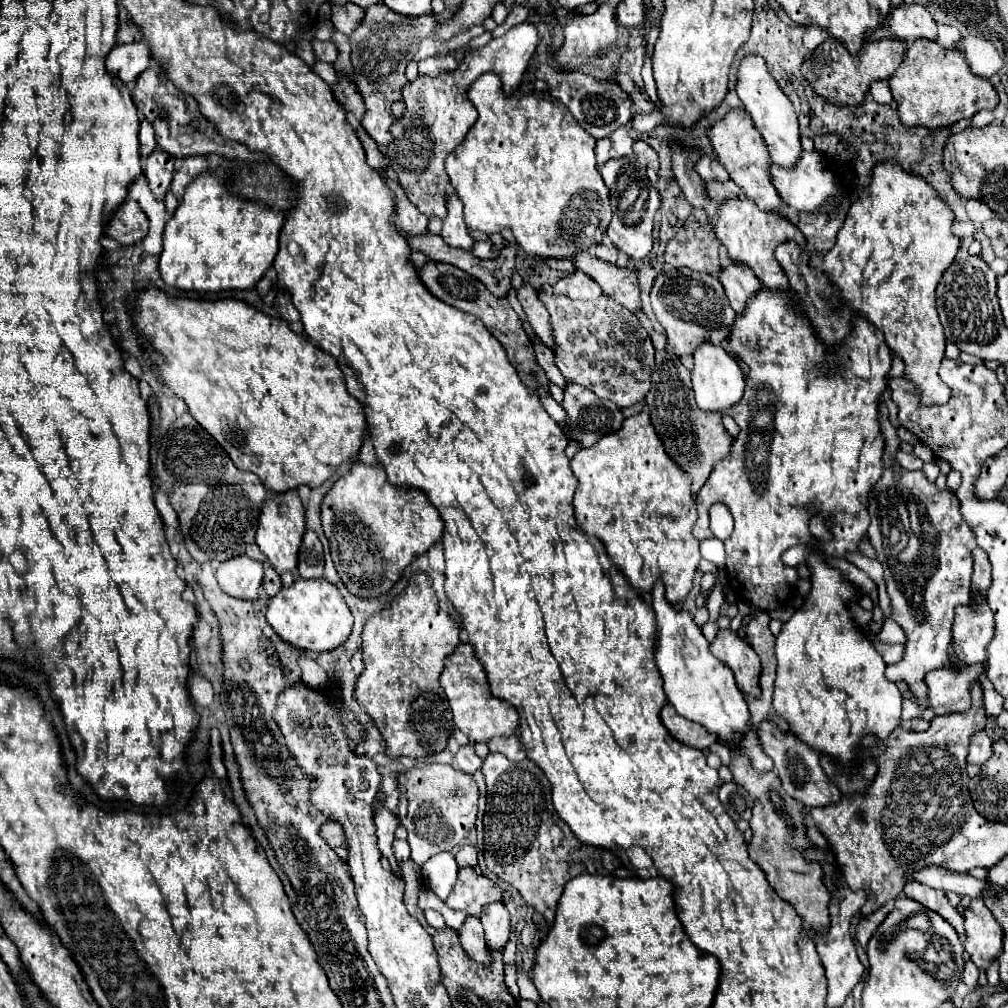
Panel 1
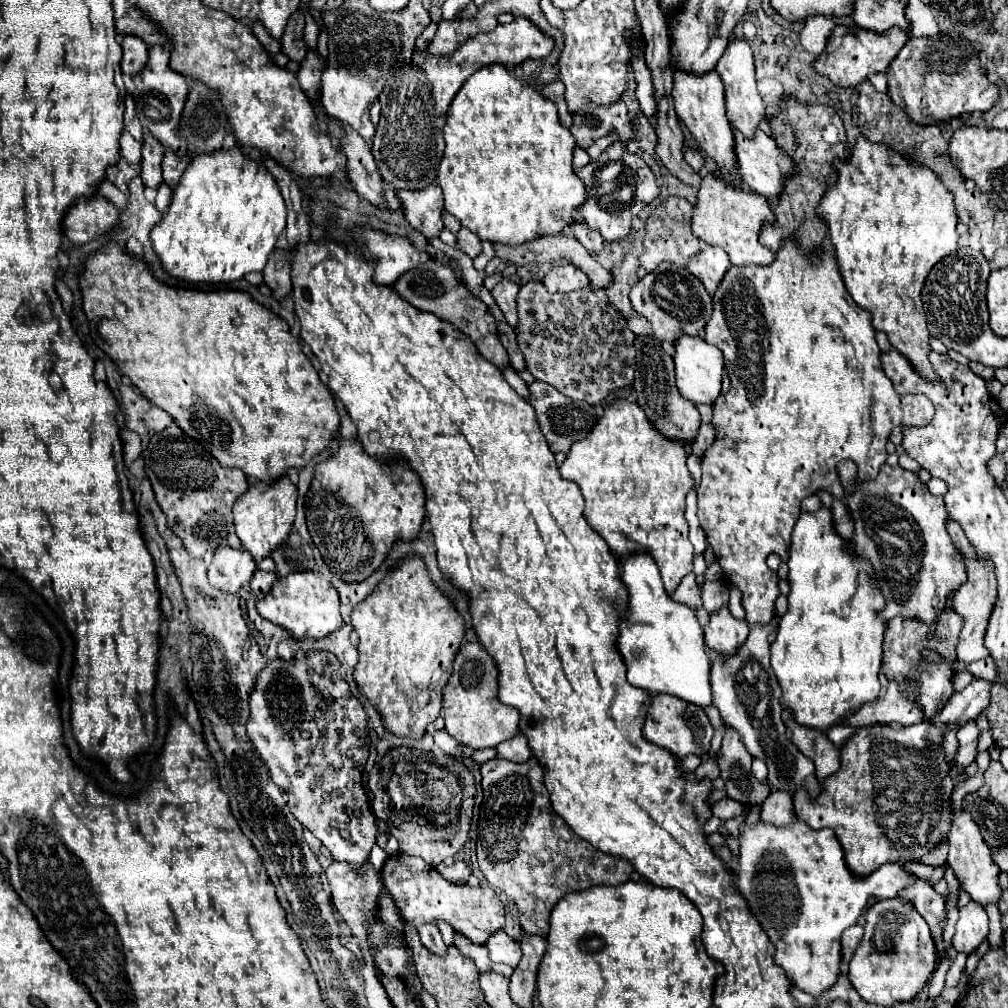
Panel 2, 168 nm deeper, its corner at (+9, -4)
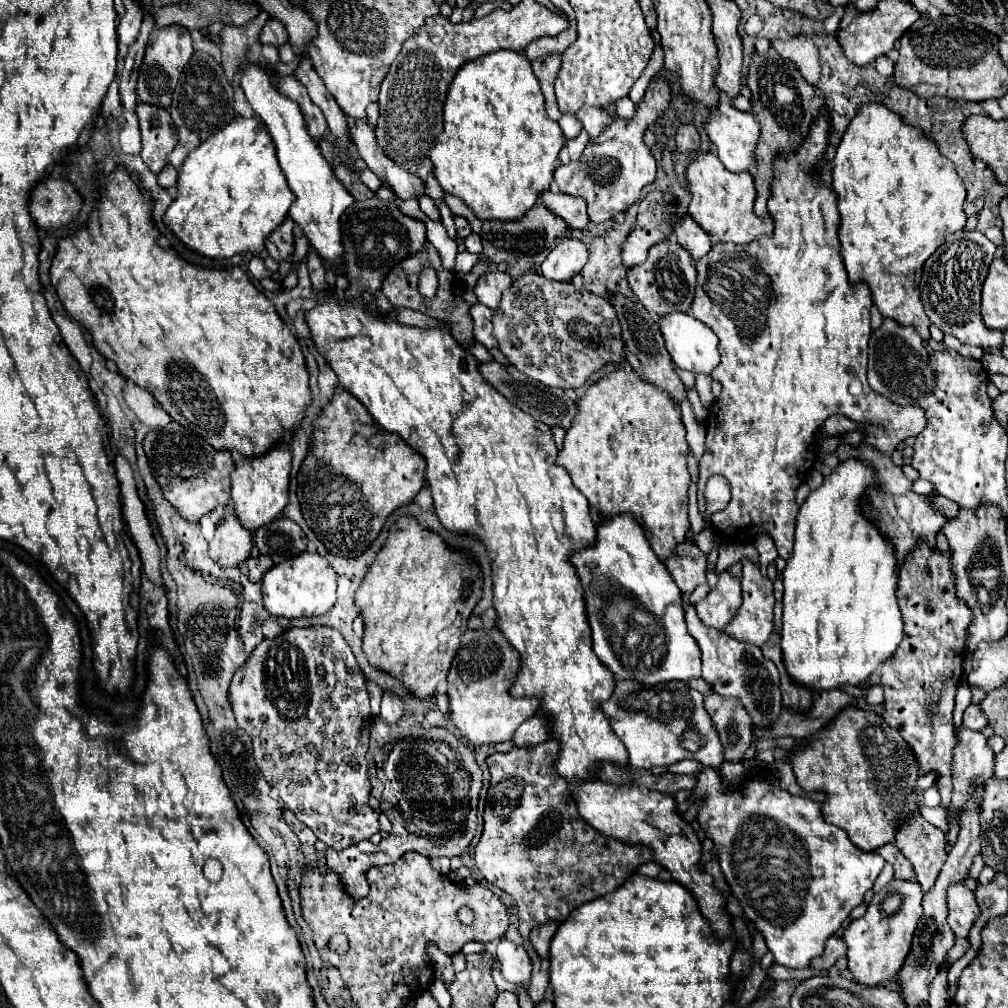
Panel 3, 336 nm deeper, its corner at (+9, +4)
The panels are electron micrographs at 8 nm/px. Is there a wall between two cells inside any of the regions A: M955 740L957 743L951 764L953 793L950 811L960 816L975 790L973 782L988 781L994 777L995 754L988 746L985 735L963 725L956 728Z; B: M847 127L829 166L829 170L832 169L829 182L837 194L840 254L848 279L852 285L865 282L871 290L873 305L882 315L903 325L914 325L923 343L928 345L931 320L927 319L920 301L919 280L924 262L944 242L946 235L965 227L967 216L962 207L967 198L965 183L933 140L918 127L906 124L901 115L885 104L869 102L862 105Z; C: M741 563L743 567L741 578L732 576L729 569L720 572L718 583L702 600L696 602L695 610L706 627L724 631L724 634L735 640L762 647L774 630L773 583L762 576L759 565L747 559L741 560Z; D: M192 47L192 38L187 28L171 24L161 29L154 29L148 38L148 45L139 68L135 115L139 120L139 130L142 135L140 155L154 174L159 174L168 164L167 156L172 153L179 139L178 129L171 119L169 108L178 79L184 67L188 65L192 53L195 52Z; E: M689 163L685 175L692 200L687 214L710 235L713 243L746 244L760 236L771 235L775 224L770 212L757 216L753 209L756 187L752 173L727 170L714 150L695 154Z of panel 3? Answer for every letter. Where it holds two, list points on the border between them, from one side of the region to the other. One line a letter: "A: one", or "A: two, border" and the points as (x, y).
A: one
B: one
C: two, border (741, 578), (741, 603), (723, 630)
D: two, border (137, 101), (151, 103), (168, 109)
E: one

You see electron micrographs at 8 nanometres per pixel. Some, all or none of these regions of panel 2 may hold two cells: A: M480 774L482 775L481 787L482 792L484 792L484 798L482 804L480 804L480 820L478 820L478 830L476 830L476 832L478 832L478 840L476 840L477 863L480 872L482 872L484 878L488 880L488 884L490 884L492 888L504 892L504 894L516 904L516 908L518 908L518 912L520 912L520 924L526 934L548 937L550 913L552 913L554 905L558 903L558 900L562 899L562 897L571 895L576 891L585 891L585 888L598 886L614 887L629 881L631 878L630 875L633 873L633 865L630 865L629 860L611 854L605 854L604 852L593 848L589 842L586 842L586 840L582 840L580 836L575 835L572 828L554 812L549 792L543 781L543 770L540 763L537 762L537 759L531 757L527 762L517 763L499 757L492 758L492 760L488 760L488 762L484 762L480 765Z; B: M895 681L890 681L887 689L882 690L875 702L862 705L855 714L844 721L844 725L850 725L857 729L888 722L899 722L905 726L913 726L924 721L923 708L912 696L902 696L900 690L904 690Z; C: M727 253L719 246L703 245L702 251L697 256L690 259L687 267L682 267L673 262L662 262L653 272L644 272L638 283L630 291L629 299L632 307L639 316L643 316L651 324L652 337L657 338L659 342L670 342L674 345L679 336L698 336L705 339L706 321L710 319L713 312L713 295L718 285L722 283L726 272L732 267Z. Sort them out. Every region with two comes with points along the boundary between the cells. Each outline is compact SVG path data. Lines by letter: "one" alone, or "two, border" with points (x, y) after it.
A: one
B: one
C: two, border (688, 267), (689, 271), (712, 295)

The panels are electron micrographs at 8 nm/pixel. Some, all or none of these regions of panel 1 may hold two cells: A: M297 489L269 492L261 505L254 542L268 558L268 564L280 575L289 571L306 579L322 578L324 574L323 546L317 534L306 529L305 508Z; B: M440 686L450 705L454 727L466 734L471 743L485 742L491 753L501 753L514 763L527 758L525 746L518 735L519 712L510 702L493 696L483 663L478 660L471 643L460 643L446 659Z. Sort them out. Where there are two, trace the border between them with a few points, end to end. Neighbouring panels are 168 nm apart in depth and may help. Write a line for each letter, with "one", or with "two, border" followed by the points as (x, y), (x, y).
A: two, border (306, 529), (303, 532), (296, 556), (296, 573)
B: two, border (517, 733), (491, 737), (486, 742)

